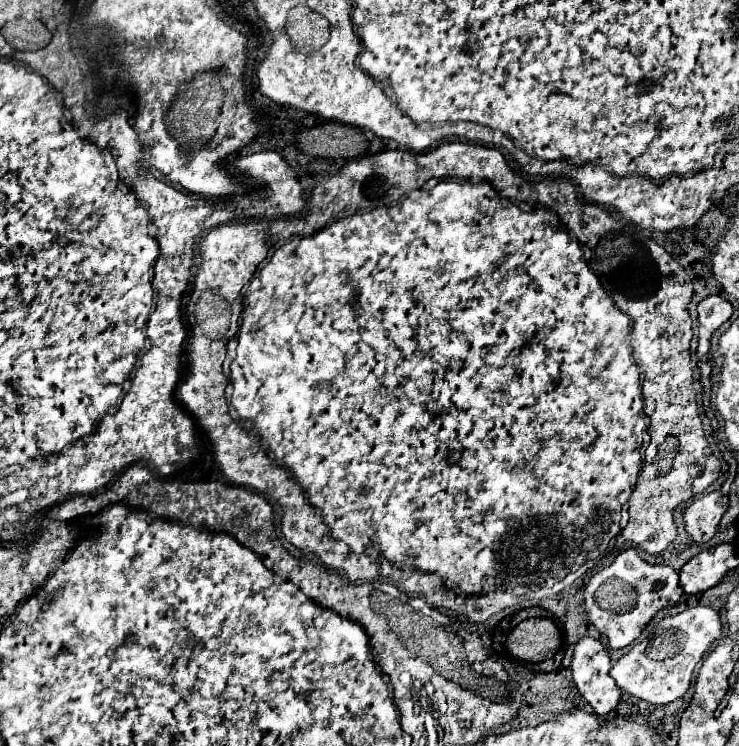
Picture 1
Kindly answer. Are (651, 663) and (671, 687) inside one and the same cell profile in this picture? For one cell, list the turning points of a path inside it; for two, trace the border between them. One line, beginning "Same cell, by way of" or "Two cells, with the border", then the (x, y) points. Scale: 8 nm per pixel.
Same cell, by way of (657, 675), (662, 682), (672, 685)

